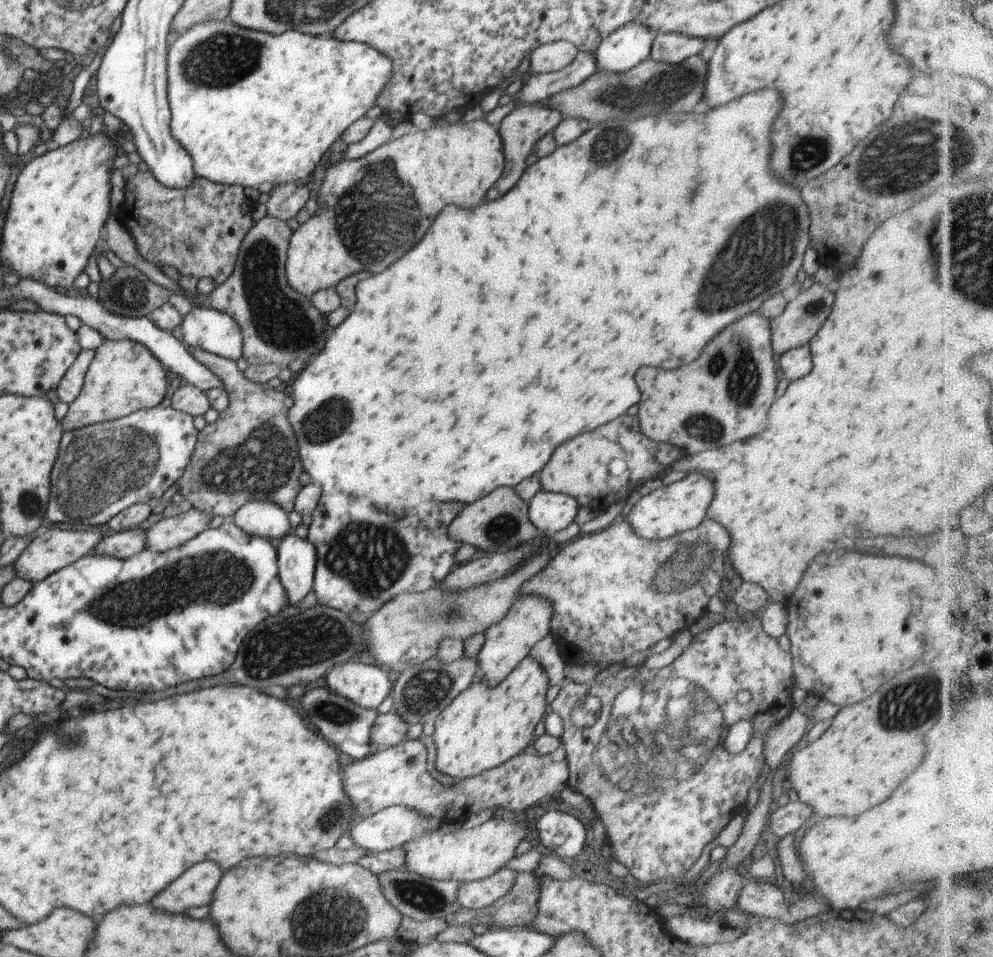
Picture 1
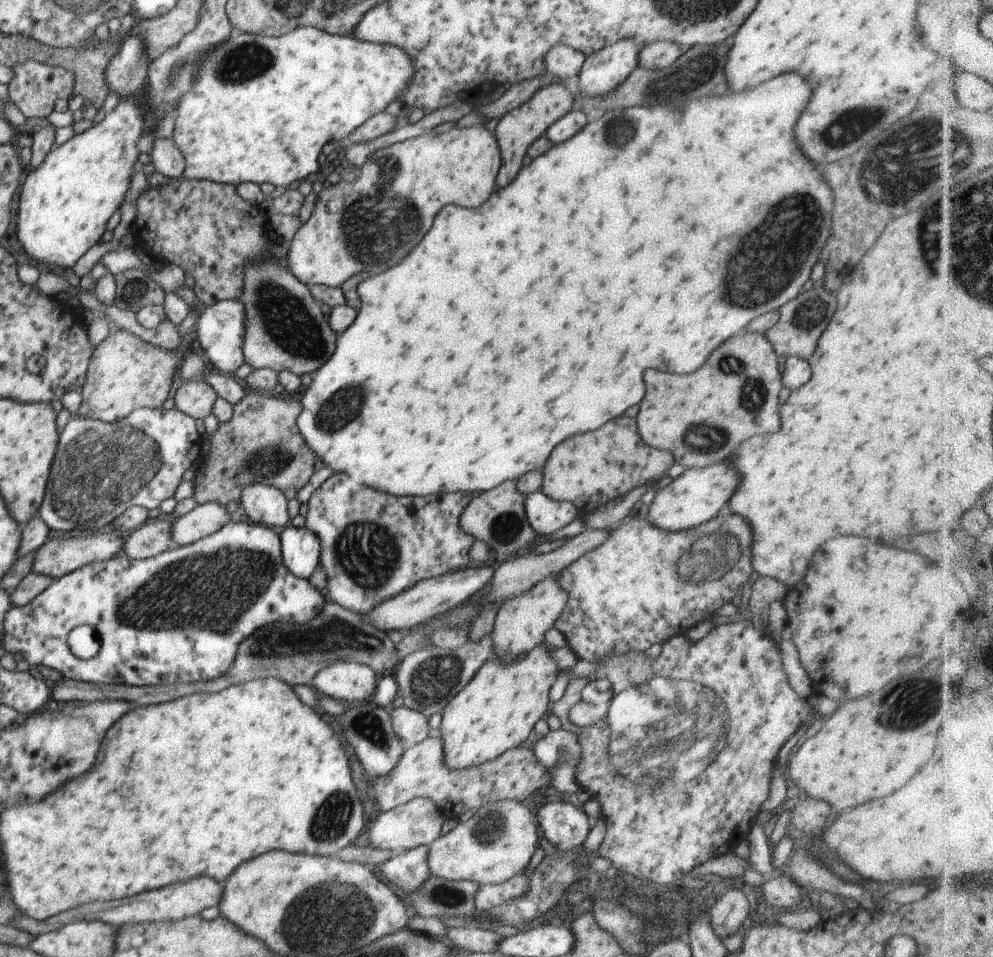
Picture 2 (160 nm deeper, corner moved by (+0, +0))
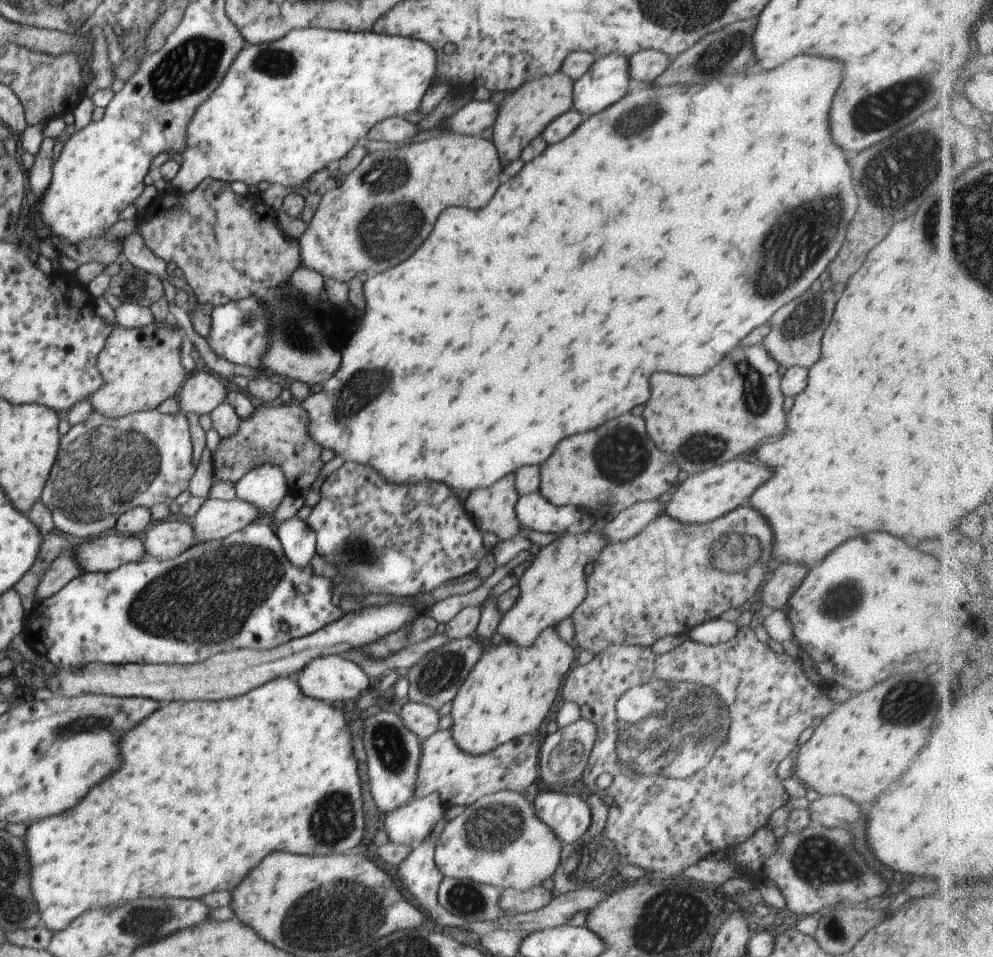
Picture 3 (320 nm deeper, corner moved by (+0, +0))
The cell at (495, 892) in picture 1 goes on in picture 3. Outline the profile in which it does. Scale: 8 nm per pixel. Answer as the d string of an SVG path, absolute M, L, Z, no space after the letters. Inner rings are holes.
M542 885L519 891L516 889L503 889L500 906L510 914L524 914L544 908L554 898L553 892Z

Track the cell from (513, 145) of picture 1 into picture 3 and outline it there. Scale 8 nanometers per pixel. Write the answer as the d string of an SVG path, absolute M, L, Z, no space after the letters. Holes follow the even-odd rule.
M562 71L523 82L515 91L497 98L499 114L494 121L493 143L504 168L521 156L521 152L561 114L573 108L574 81Z

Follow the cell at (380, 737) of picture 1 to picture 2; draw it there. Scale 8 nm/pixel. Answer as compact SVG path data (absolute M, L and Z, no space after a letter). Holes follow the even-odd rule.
M402 705L391 712L391 719L394 732L406 745L413 746L428 737L430 727L423 712Z

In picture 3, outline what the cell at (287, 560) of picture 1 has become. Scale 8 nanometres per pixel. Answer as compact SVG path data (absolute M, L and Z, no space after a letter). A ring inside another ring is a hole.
M299 517L281 521L274 530L280 539L286 558L294 567L306 567L317 552L315 532Z

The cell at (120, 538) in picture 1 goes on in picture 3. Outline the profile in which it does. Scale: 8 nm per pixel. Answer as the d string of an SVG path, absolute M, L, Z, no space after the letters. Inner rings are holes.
M168 518L152 523L147 529L146 534L142 536L145 544L146 555L155 557L159 561L173 559L179 554L186 553L192 546L200 542L195 535L193 524L183 522L182 520L172 520Z

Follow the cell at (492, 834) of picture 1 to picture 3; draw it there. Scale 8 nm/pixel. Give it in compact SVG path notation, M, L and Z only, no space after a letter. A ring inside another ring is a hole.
M501 790L484 795L468 805L459 816L448 821L435 844L435 863L444 877L469 879L470 882L494 885L503 889L527 891L544 880L552 878L560 862L560 851L564 843L556 833L539 819L531 802L523 793Z

